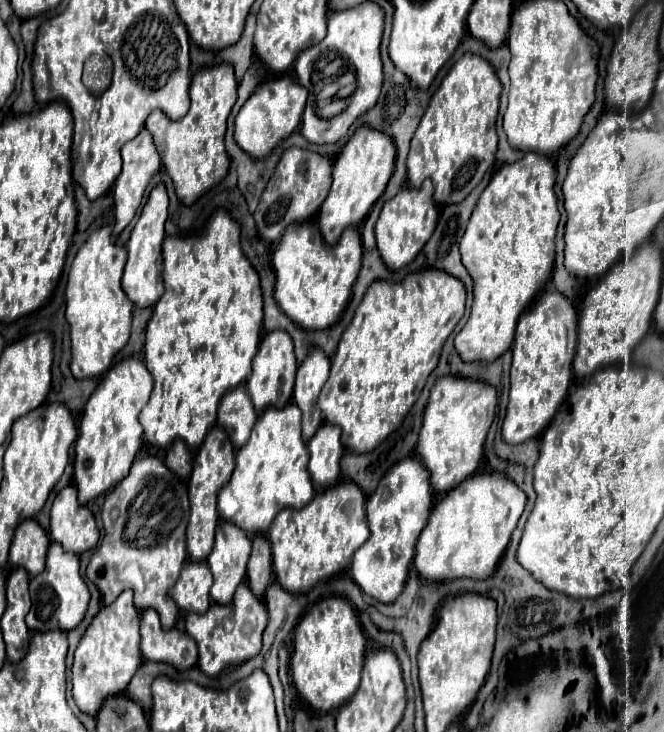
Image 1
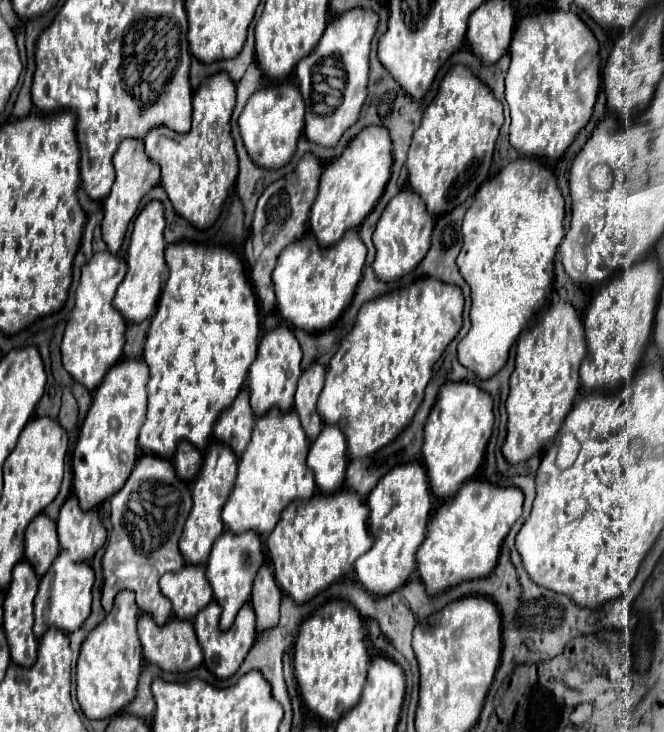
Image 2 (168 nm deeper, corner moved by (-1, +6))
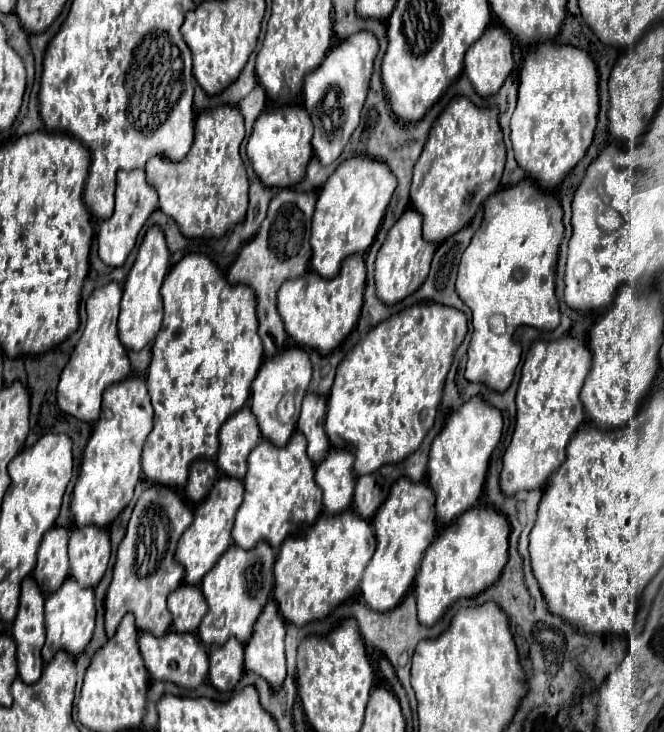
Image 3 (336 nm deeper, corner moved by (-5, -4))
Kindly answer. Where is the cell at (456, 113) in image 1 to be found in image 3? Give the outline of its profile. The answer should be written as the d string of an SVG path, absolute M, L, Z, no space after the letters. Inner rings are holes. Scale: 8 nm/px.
M466 96L452 98L432 124L424 150L414 166L410 200L412 206L424 216L424 238L428 242L442 242L448 238L448 234L462 230L478 212L482 202L498 190L504 162L506 148L502 142L502 130L498 126L498 108L478 108Z

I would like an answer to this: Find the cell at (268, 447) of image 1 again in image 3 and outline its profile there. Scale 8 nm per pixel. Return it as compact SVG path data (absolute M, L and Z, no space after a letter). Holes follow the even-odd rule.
M296 430L286 446L274 446L262 440L248 456L248 474L244 478L244 502L236 512L232 540L240 548L252 548L256 542L268 542L278 548L296 526L314 522L322 512L322 494L314 482L314 464L306 454L306 438Z

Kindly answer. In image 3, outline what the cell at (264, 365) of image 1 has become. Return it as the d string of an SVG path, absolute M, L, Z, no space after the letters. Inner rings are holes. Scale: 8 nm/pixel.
M286 348L286 350L274 354L272 358L266 358L262 362L256 380L252 382L252 396L250 396L250 408L252 408L252 414L256 414L256 420L260 422L262 438L274 442L276 446L284 446L288 442L288 438L296 430L296 420L300 414L300 402L302 402L304 394L308 392L310 378L312 378L312 364L310 364L310 358L308 358L304 348ZM288 392L294 394L294 398L296 398L296 412L288 424L280 424L276 418L276 406L278 406L280 398Z

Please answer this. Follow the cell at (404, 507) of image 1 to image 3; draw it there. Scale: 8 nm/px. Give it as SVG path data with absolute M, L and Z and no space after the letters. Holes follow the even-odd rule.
M400 478L394 482L388 498L382 502L378 512L374 514L372 526L374 526L378 544L360 582L362 596L372 610L388 612L396 608L400 600L404 598L404 594L414 584L420 558L424 556L424 550L436 538L434 504L436 504L436 498L424 482L412 482L410 478Z

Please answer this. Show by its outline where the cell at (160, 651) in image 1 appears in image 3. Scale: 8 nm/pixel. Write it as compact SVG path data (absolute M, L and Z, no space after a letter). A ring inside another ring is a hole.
M170 630L158 638L148 632L142 632L138 644L140 644L140 654L144 658L146 670L150 672L152 680L164 680L184 688L196 688L208 676L208 654L204 644L196 638L196 634L180 634Z

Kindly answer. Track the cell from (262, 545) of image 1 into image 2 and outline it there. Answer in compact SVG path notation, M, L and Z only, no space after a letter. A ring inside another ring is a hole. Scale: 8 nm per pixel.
M264 564L254 580L250 606L256 614L256 632L266 632L266 628L274 628L280 618L280 600L282 592L272 576L270 564Z

